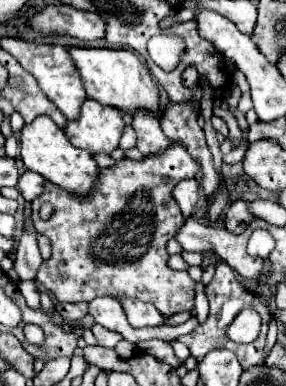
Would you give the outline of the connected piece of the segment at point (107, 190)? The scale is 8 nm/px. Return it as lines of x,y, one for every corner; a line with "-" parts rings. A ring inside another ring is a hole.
170,141
168,149
162,155
148,155
142,161
134,159
122,159
116,161
108,169
100,169
100,175
96,177
96,183
92,185
90,193
86,195
74,195
62,187
56,187
52,181
44,181
44,191
36,201
32,203
32,217
34,227
38,233
46,235
52,243
52,257
44,261
38,269
36,281
44,285
56,301
92,301
100,295
110,295
120,301
124,299
140,299
156,305
160,313
170,317
172,313
180,311
192,311
192,293
194,293
194,281
186,271
172,271
166,261
166,241
174,237
176,225
180,225
180,207
176,205
176,199
172,197
174,187
178,181
196,177
200,171
200,161
196,161
188,149
184,149
182,143
-
42,203
52,203
54,213
42,221
40,207

